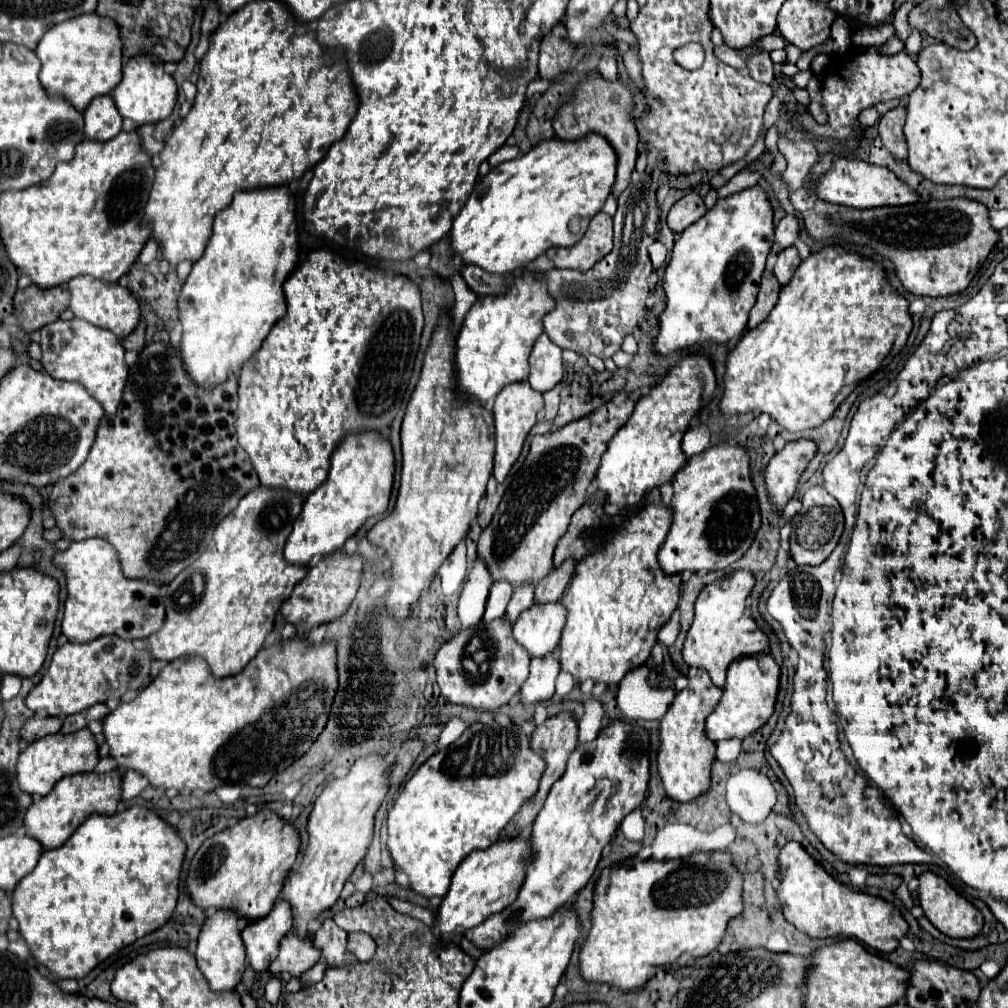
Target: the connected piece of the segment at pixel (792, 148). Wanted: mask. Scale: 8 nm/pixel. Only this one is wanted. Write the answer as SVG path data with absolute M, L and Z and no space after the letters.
M781 136L777 142L779 152L783 152L787 160L787 170L783 174L783 182L789 190L799 190L807 186L809 174L813 166L819 162L819 152L809 140L791 140Z

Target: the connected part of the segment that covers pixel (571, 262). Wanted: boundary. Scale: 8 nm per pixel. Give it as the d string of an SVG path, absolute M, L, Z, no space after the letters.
M599 212L583 238L571 248L553 248L547 256L553 260L555 268L571 268L587 272L613 248L613 220L611 216Z

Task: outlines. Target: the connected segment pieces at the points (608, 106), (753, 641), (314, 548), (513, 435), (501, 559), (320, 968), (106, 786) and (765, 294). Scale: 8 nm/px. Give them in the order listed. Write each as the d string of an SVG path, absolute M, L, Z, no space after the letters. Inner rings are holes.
M593 78L593 80L583 80L575 90L573 100L569 104L563 104L557 116L553 118L553 128L559 140L575 142L595 132L613 146L613 150L617 152L617 178L611 188L611 194L615 198L619 198L619 194L629 186L631 174L635 170L635 160L639 154L637 150L639 138L629 108L633 108L631 92L621 82L605 82L603 78Z
M739 570L733 576L709 582L695 600L695 618L683 644L683 662L709 672L715 686L723 688L727 666L741 656L753 656L767 650L769 642L751 616L743 616L745 598L753 588L753 574Z
M349 434L349 438L345 438L345 442L341 442L341 446L337 446L337 450L333 452L327 480L317 490L313 490L313 494L305 498L303 510L297 522L293 524L293 532L285 542L285 550L283 550L285 560L289 564L307 566L309 562L313 562L315 554L317 558L323 558L341 550L345 540L351 538L365 524L367 518L379 516L387 510L391 486L393 486L393 472L395 472L395 458L387 438L383 438L381 434Z
M515 382L505 386L505 390L501 390L501 394L497 394L495 404L493 404L493 422L495 422L495 468L493 468L493 476L495 480L501 484L509 470L513 468L513 464L517 462L521 450L523 450L523 442L527 438L527 434L531 432L531 428L537 422L537 412L543 408L543 396L541 392L535 392L527 382Z
M621 392L619 402L611 402L591 416L575 420L557 432L535 436L531 440L529 456L523 468L511 480L489 528L483 530L477 556L485 562L493 582L505 580L513 588L525 584L537 586L553 568L553 550L565 534L573 512L583 504L585 492L595 478L601 454L607 450L609 440L629 420L633 402L627 392ZM539 466L547 470L539 470ZM571 468L571 470L553 470Z
M317 962L311 970L307 970L299 980L301 980L301 984L303 984L303 988L307 988L309 984L315 984L315 982L319 982L321 978L323 978L323 972L325 972L325 962Z
M117 770L109 774L95 774L95 772L85 772L85 774L73 774L61 778L61 782L55 784L55 788L35 800L27 814L25 814L25 834L37 840L43 850L55 850L59 848L77 828L79 824L91 816L91 814L103 814L111 816L117 812L121 802L121 774Z
M765 270L763 278L761 278L761 288L759 288L759 296L757 296L757 302L749 314L749 328L755 328L759 322L763 322L769 312L773 310L775 302L777 302L777 296L779 296L779 290L781 290L781 284L777 282L777 278L773 276L773 272Z

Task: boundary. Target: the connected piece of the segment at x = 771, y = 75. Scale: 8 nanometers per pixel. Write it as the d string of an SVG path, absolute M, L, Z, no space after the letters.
M759 52L749 60L749 70L757 82L773 84L775 82L775 72L773 72L773 62L767 52Z

